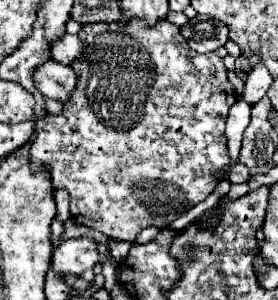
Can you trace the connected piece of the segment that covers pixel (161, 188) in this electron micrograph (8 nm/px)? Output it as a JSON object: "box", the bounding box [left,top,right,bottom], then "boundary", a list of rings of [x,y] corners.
{"box":[29,18,235,242],"boundary":[[[133,18],[127,24],[125,22],[95,22],[95,24],[85,24],[79,32],[83,46],[83,54],[79,56],[77,62],[71,64],[73,72],[77,74],[77,86],[69,94],[69,98],[63,102],[63,112],[61,114],[45,114],[35,120],[35,140],[29,148],[29,162],[31,170],[45,170],[51,176],[53,188],[65,188],[71,196],[71,214],[73,220],[89,226],[93,230],[103,232],[105,236],[113,240],[123,240],[123,242],[135,242],[137,234],[147,228],[147,226],[167,226],[175,218],[183,216],[187,210],[191,210],[195,204],[203,202],[219,184],[219,178],[215,176],[221,168],[229,166],[229,156],[227,156],[227,138],[225,138],[225,118],[235,102],[235,92],[233,86],[227,80],[227,68],[223,64],[223,58],[213,52],[211,60],[211,70],[213,72],[203,72],[201,68],[195,66],[193,58],[197,52],[193,52],[183,34],[181,28],[171,24],[167,18],[159,20],[155,26],[149,26],[147,20]]]}

